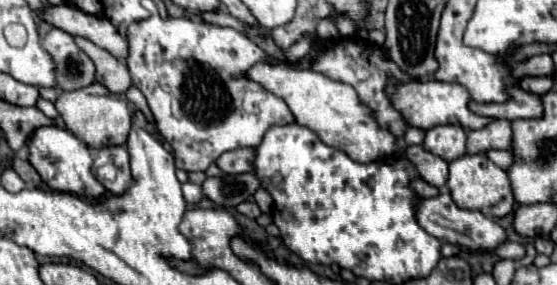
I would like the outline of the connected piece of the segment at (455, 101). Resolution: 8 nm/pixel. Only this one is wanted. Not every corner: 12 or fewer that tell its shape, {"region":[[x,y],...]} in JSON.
{"region":[[391,82],[391,102],[409,126],[493,122],[469,108],[461,84]]}

